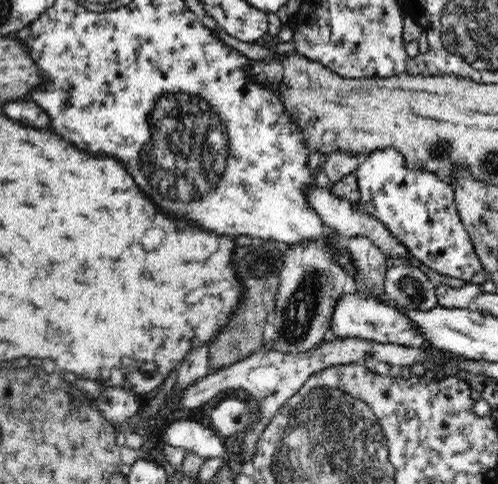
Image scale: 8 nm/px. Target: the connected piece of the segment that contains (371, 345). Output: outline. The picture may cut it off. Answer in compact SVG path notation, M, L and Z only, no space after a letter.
M330 336L329 340L320 346L298 354L282 354L274 349L265 348L256 350L245 359L221 368L216 373L210 373L209 376L202 378L198 383L192 384L191 388L184 390L184 392L175 392L176 388L174 388L166 398L163 407L171 410L177 408L192 410L204 405L224 390L244 390L244 392L248 392L255 407L255 419L251 422L242 442L242 453L238 455L240 464L246 466L246 464L252 464L252 458L256 454L256 444L262 438L262 432L267 429L268 424L274 422L273 419L276 413L285 406L289 398L292 398L296 392L302 389L302 386L312 374L321 372L321 370L330 368L330 366L338 366L338 364L364 364L366 354L371 354L376 362L386 362L393 368L395 366L408 368L408 366L416 366L416 364L426 364L426 362L442 366L442 363L436 357L430 357L424 349L392 343L384 344L358 337Z

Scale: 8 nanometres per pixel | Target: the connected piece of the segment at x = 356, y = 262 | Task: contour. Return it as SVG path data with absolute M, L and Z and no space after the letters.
M352 236L348 240L346 251L350 255L350 261L356 269L354 276L355 292L368 298L385 294L385 281L387 274L386 255L372 243L372 240L363 236Z

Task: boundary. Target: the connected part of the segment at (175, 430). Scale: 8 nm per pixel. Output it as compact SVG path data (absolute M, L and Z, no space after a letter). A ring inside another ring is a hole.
M181 419L169 423L164 430L163 440L200 458L223 458L226 453L222 437L213 429L192 420Z

